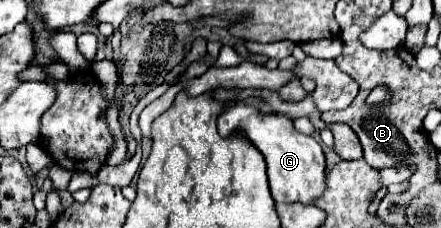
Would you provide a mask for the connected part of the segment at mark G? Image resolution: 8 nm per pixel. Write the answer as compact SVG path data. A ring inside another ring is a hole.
M231 102L227 110L219 116L219 134L229 136L241 130L265 156L269 188L275 204L301 202L313 204L325 192L325 154L317 140L305 136L293 128L289 116L283 114L257 114L255 108Z

